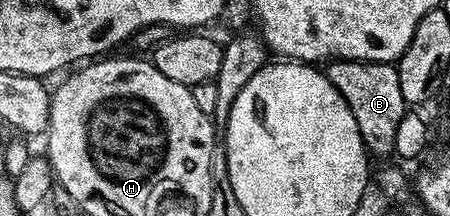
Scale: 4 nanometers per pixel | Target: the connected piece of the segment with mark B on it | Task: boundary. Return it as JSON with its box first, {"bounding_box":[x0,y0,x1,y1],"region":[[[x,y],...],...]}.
{"bounding_box":[327,60,408,156],"region":[[[338,60],[331,63],[327,76],[351,108],[367,151],[373,156],[392,156],[397,127],[408,110],[402,96],[399,69],[391,63]]]}

